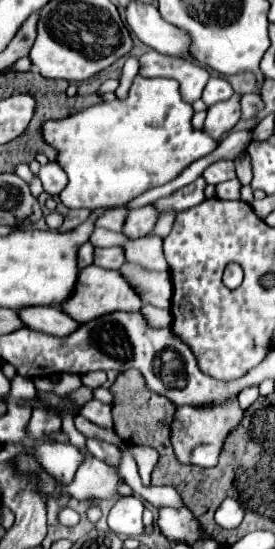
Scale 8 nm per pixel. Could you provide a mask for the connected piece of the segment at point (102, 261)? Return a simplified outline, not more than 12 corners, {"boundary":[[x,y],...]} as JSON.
{"boundary":[[121,246],[97,248],[95,264],[101,268],[119,270],[125,262]]}

